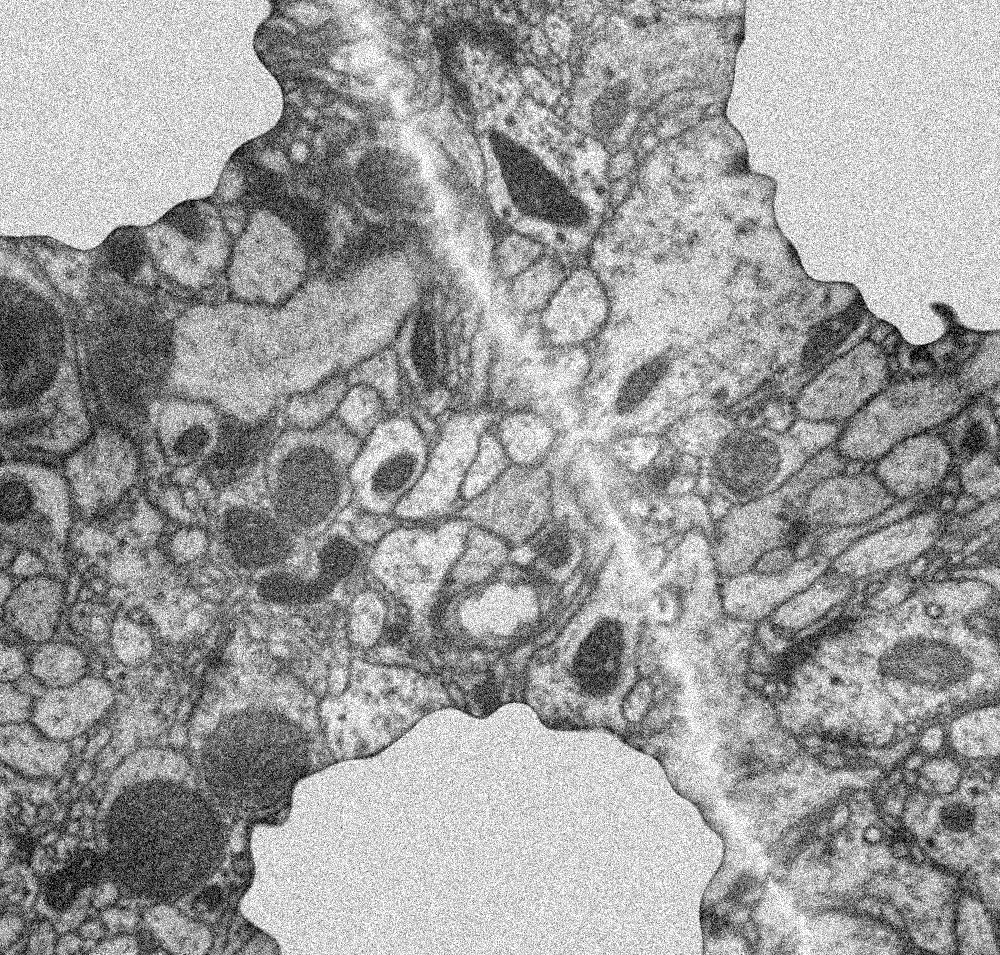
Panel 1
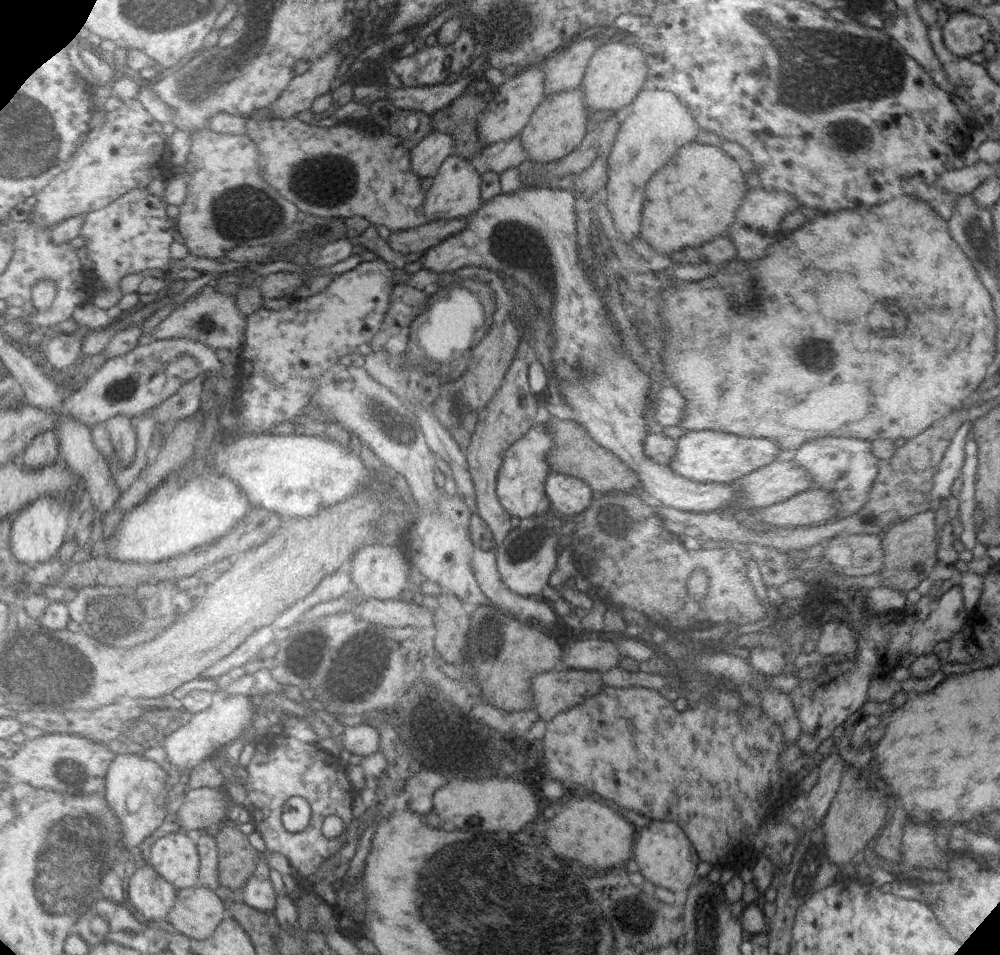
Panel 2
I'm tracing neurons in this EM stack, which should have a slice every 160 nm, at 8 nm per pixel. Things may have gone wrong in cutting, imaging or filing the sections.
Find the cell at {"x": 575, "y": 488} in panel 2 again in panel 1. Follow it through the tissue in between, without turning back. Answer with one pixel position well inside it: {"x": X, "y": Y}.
{"x": 527, "y": 441}

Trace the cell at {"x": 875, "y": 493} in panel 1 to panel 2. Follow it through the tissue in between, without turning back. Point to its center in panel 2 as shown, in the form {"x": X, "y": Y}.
{"x": 558, "y": 123}

